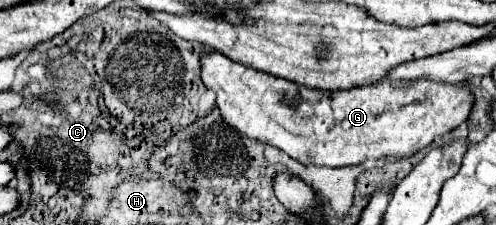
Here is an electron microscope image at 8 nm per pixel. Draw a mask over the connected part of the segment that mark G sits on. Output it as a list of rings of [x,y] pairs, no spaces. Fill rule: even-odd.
[[[206,53],[202,55],[202,83],[212,89],[218,95],[218,109],[222,113],[222,119],[238,129],[240,133],[244,133],[250,139],[256,139],[260,143],[278,147],[280,151],[284,151],[286,155],[290,155],[292,159],[300,161],[302,165],[326,165],[326,167],[352,167],[352,165],[362,165],[368,159],[382,159],[382,157],[398,157],[398,159],[406,159],[412,157],[414,153],[418,153],[420,149],[424,149],[426,145],[430,145],[436,137],[442,137],[446,133],[450,133],[452,129],[456,129],[460,123],[464,123],[468,119],[468,113],[472,109],[472,95],[462,87],[462,85],[446,85],[446,83],[432,83],[432,81],[382,81],[382,83],[374,83],[374,85],[362,85],[362,87],[352,87],[346,91],[318,91],[318,89],[310,89],[310,87],[302,87],[296,85],[292,81],[284,81],[280,77],[256,71],[252,67],[240,65],[228,57],[224,57],[222,53]]]

